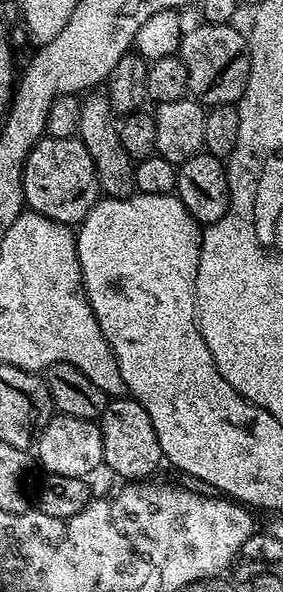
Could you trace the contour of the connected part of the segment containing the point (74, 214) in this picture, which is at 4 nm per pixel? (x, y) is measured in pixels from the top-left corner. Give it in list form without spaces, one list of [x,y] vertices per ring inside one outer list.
[[[77,136],[43,137],[26,160],[22,190],[26,196],[25,204],[33,212],[62,225],[77,226],[100,200],[96,167],[92,155],[88,155],[88,147],[84,147]]]

